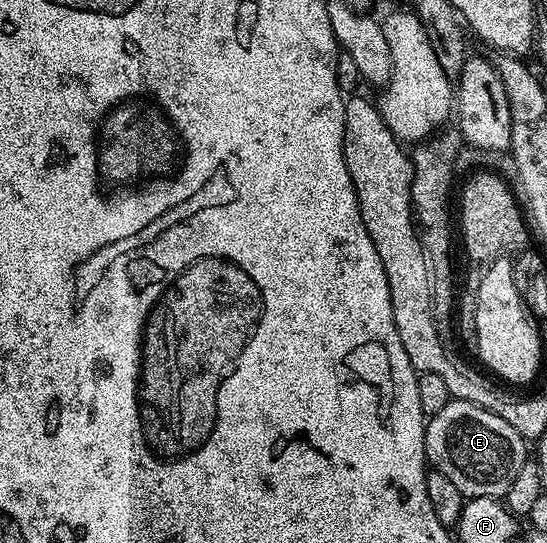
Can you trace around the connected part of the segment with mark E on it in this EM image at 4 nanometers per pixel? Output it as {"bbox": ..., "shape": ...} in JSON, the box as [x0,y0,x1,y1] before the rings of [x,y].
{"bbox":[426,398,528,497],"shape":[[[451,398],[440,414],[426,421],[426,459],[440,474],[450,479],[463,497],[505,497],[520,466],[528,458],[527,441],[522,439],[504,418],[476,406],[472,402]]]}

